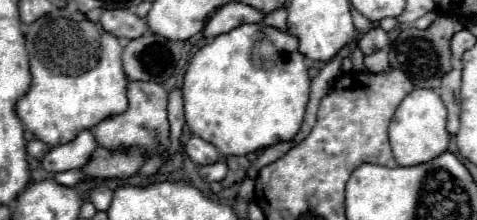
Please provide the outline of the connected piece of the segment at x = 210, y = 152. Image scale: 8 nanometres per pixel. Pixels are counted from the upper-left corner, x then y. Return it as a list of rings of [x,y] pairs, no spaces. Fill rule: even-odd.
[[[191,136],[185,144],[185,152],[187,156],[195,162],[195,164],[213,164],[219,160],[217,148],[213,144],[207,144],[205,140],[201,140],[199,136]]]

